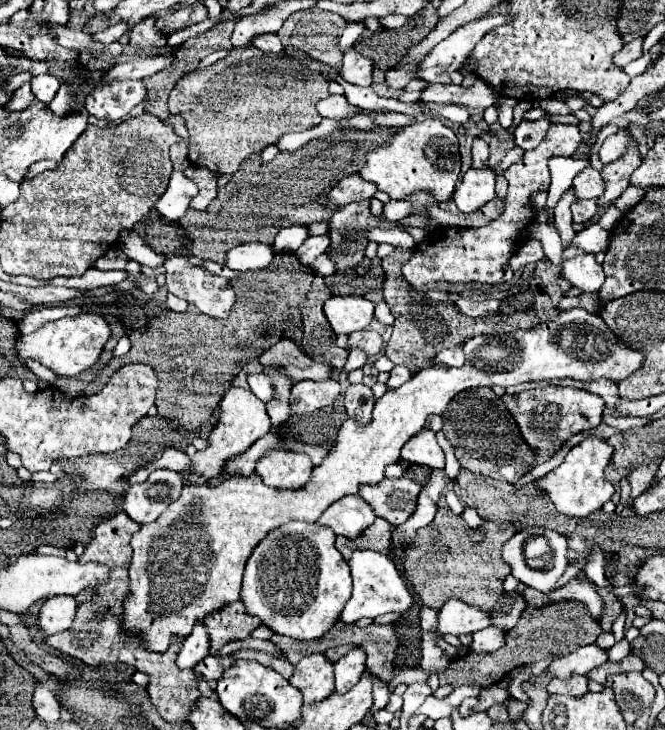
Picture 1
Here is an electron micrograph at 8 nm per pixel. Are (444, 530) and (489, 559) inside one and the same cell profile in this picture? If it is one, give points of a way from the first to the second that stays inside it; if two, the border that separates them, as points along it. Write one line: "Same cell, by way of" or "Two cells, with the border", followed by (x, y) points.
Same cell, by way of (487, 558)

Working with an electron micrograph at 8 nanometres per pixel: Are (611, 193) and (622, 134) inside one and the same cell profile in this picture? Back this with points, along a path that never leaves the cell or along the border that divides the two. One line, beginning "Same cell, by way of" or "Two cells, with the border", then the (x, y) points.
Two cells, with the border (604, 164), (618, 161), (630, 149), (630, 146), (634, 141)

